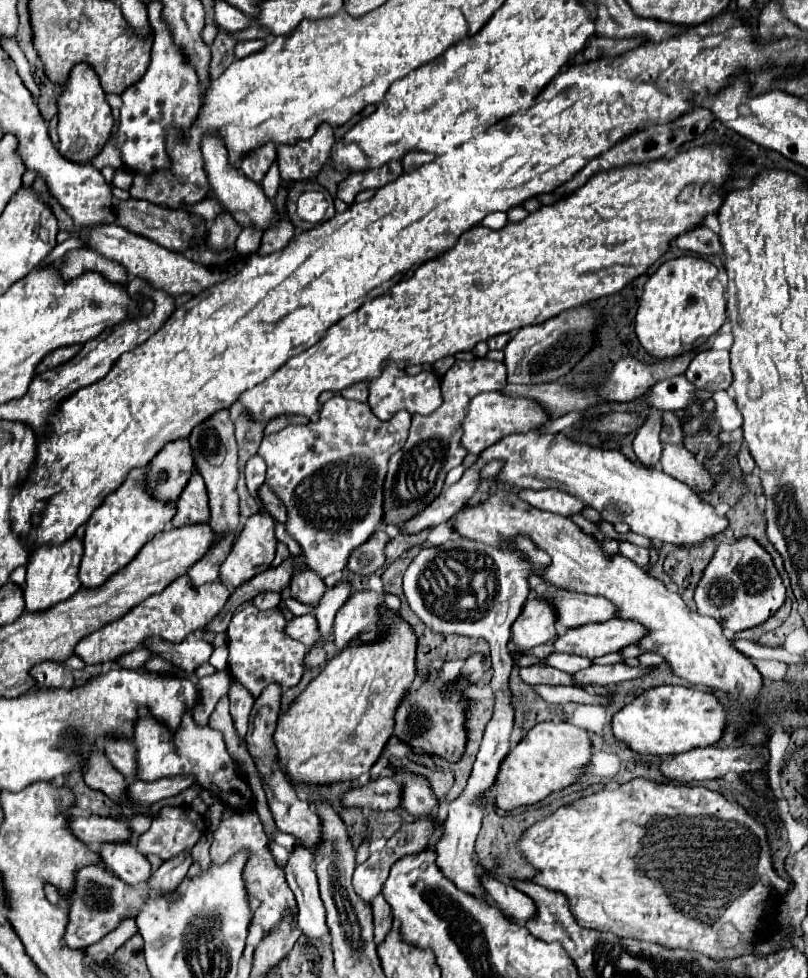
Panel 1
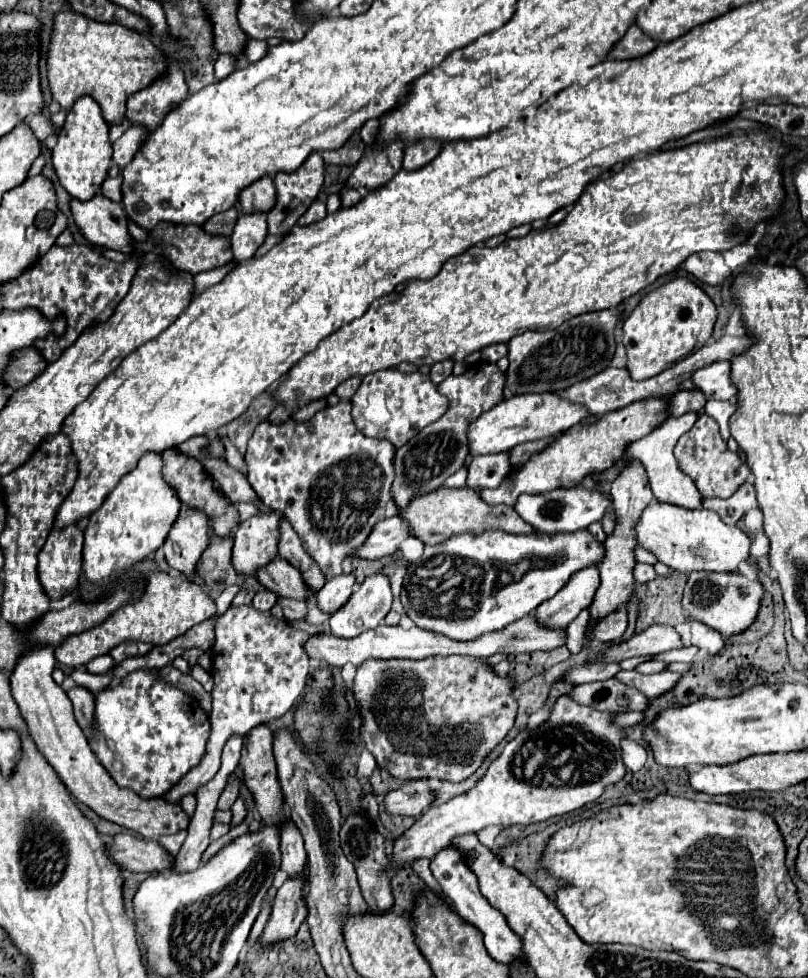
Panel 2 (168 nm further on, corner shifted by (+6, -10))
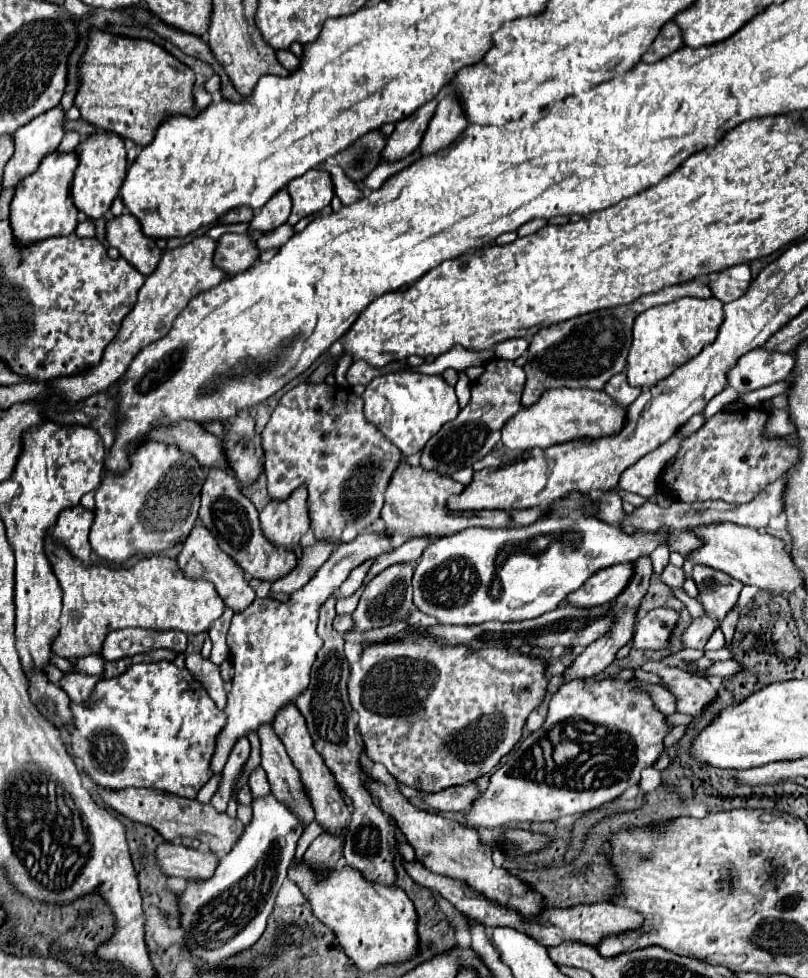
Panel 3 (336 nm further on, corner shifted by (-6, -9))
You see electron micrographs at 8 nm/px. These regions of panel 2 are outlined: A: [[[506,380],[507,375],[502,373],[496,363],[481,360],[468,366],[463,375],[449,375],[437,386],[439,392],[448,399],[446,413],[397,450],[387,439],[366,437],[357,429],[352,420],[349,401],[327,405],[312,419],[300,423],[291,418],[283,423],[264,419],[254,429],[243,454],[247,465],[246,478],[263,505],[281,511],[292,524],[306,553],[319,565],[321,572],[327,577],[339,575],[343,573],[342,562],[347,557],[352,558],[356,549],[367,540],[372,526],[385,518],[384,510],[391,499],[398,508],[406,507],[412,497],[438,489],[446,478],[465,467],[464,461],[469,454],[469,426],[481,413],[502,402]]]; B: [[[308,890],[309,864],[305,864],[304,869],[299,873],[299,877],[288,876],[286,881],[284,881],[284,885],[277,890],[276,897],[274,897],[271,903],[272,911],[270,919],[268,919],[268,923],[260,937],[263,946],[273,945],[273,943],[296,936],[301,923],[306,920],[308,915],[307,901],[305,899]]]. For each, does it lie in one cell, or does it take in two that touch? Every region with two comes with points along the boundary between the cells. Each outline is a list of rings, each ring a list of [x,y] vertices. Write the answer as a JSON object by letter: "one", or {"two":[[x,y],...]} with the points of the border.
{"A":{"two":[[396,450],[392,460],[394,478],[390,486],[390,494],[393,498]]},"B":"one"}

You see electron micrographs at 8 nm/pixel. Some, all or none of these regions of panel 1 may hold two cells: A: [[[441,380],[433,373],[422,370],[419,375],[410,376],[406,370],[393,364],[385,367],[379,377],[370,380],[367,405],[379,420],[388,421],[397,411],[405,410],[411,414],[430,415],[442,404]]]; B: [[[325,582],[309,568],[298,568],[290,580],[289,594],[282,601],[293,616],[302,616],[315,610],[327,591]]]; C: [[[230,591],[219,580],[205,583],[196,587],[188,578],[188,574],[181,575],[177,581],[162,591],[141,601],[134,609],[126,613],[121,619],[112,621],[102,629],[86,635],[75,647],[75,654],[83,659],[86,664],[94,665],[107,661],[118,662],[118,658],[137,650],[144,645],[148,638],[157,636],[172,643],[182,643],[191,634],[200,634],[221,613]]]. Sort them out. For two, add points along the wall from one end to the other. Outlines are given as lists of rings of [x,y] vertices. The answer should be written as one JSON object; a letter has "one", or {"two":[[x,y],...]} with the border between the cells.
{"A":"one","B":{"two":[[288,594],[303,602],[312,610]]},"C":"one"}

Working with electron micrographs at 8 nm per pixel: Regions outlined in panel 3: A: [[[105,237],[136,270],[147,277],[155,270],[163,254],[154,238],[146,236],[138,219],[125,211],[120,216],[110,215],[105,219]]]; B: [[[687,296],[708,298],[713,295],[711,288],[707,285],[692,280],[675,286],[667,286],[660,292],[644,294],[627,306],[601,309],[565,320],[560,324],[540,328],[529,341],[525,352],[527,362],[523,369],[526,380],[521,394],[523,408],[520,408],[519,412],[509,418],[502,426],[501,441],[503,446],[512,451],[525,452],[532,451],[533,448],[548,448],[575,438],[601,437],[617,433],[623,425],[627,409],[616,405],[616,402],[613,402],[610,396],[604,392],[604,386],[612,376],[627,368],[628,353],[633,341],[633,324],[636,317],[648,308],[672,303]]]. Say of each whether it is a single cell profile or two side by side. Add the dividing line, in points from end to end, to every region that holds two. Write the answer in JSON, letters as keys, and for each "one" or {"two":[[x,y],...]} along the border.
{"A":"one","B":{"two":[[603,389],[553,387],[546,389],[529,405],[522,406]]}}

